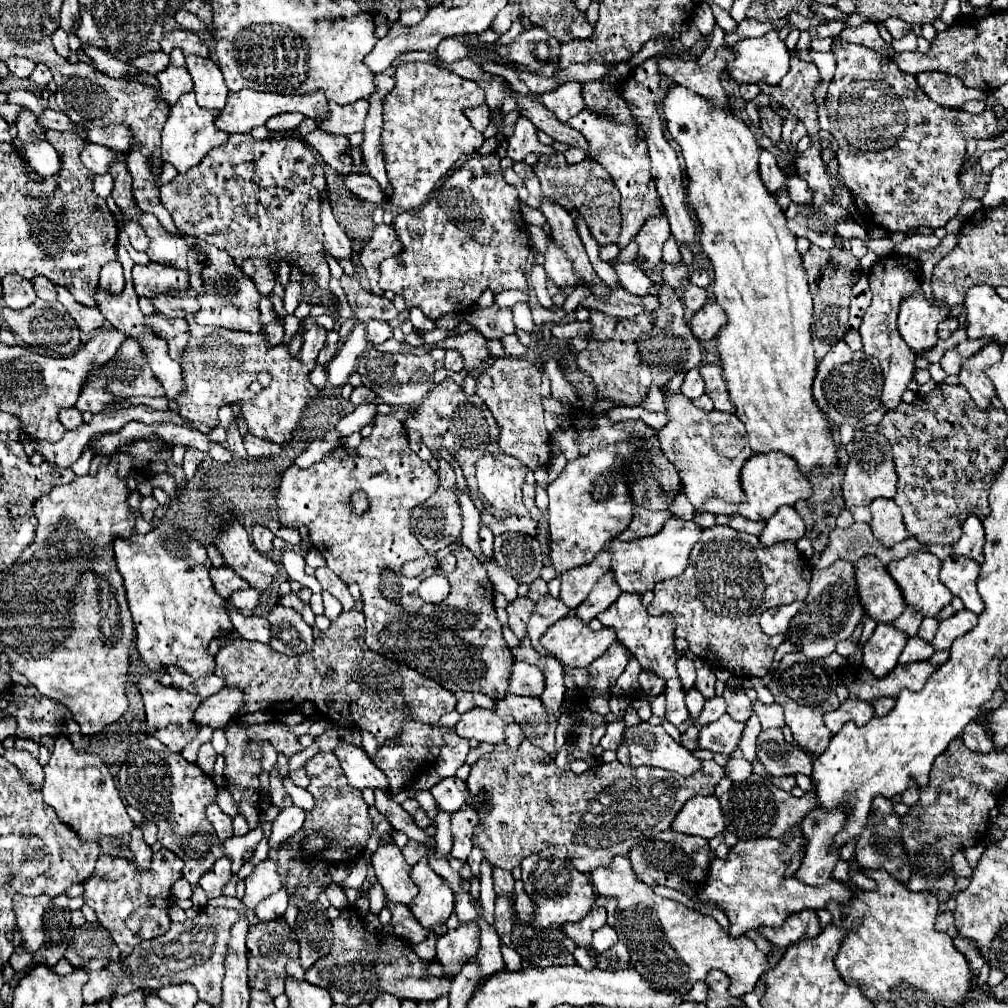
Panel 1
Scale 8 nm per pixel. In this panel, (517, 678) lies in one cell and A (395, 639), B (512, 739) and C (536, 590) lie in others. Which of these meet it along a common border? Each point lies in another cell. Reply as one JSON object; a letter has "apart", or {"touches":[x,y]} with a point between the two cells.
{"A":{"touches":[510,676]},"B":"apart","C":"apart"}

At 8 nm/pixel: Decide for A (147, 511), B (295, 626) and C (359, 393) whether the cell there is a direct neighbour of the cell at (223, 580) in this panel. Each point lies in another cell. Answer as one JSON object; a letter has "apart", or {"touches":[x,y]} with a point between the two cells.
{"A":"apart","B":"apart","C":"apart"}

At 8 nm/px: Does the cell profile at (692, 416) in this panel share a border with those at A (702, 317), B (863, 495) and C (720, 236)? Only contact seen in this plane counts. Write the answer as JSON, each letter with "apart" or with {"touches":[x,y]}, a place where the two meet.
{"A":"apart","B":"apart","C":{"touches":[745,431]}}

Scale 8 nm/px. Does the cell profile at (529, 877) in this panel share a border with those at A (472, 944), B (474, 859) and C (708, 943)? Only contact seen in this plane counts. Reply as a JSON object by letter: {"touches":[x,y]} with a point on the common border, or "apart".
{"A":"apart","B":"apart","C":{"touches":[592,885]}}

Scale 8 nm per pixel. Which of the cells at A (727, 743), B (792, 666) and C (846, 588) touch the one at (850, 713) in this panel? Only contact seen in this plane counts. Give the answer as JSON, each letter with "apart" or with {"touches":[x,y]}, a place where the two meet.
{"A":"apart","B":{"touches":[824,720]},"C":"apart"}

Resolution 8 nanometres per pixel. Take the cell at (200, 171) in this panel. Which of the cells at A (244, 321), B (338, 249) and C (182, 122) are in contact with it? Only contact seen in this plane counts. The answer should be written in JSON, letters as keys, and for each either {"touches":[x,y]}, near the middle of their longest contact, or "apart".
{"A":{"touches":[229,256]},"B":{"touches":[319,221]},"C":{"touches":[205,155]}}

